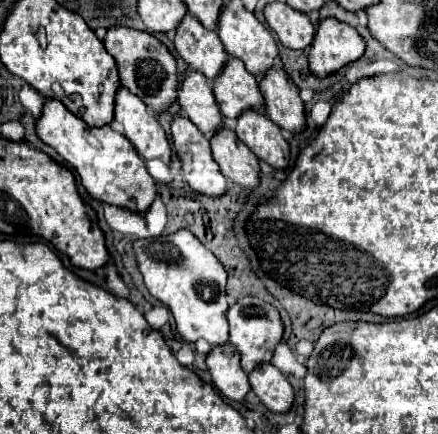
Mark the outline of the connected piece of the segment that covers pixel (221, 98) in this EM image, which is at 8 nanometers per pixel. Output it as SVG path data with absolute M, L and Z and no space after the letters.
M230 58L230 64L226 64L222 76L214 80L214 96L226 118L238 118L246 110L264 108L264 96L256 84L256 78L246 72L242 60L238 58Z

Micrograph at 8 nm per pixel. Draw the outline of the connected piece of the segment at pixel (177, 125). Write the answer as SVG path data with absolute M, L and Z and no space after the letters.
M186 116L174 118L172 142L190 188L208 198L224 196L228 190L228 180L222 176L212 158L210 140L206 140L206 136Z

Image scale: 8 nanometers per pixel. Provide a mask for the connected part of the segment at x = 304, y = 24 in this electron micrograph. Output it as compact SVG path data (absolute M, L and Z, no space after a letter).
M272 2L264 10L268 26L276 32L278 40L292 50L304 50L312 44L316 28L304 12L290 8L284 2Z

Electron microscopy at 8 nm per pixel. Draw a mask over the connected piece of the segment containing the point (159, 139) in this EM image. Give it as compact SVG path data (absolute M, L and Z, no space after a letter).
M126 88L118 90L116 122L122 124L124 136L134 144L142 158L158 158L166 164L170 162L172 148L162 126L158 124L156 114L148 110L148 106Z

